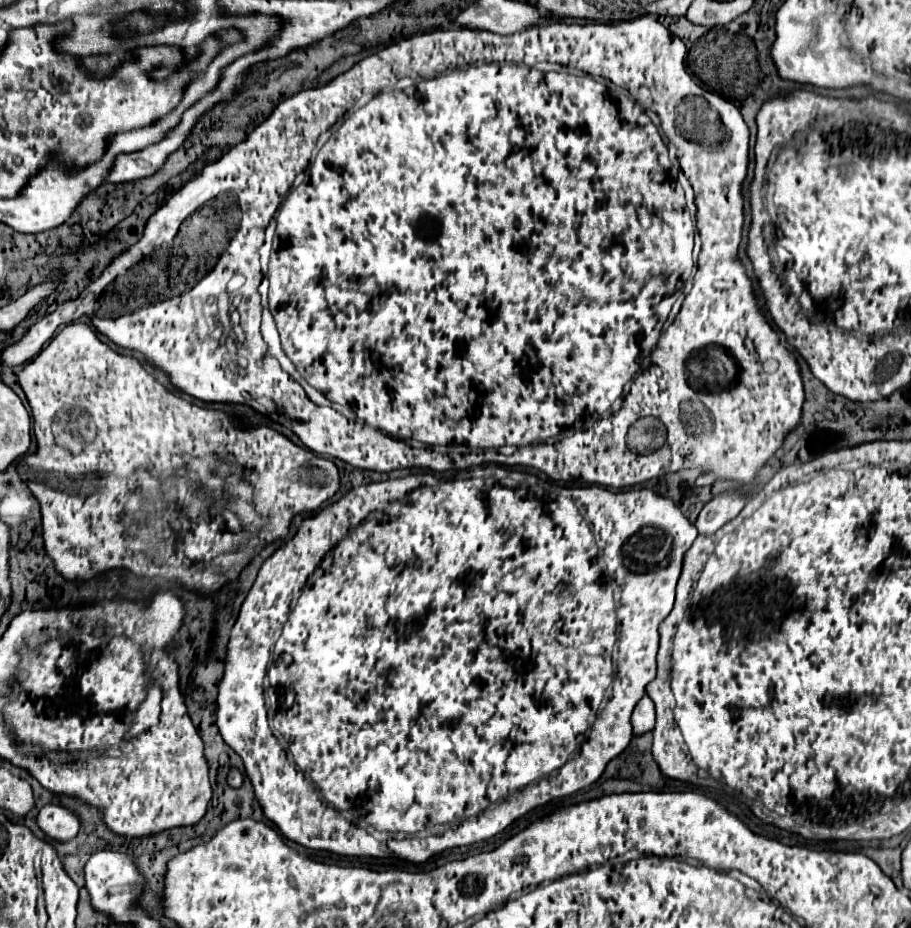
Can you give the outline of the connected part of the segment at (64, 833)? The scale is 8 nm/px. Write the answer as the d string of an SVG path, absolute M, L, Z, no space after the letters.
M46 804L36 816L36 824L48 838L58 842L72 840L80 830L78 818L70 810L64 810L56 804Z

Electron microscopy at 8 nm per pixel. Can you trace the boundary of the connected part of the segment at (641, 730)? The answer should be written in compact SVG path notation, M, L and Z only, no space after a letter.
M644 696L632 712L632 732L634 736L640 736L650 732L652 728L654 728L654 704L648 700L648 696Z

